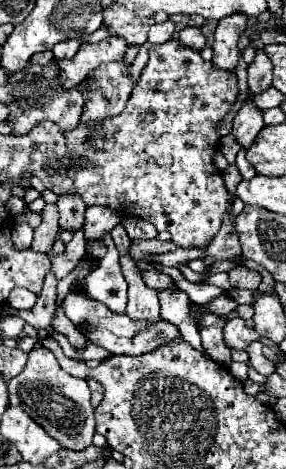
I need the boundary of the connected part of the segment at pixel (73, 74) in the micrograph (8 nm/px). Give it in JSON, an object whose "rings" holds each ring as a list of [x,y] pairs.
{"rings":[[[110,36],[102,42],[86,42],[78,48],[72,60],[60,60],[60,80],[64,80],[64,88],[72,88],[82,82],[92,70],[100,64],[120,62],[128,48],[128,42],[122,36]]]}

